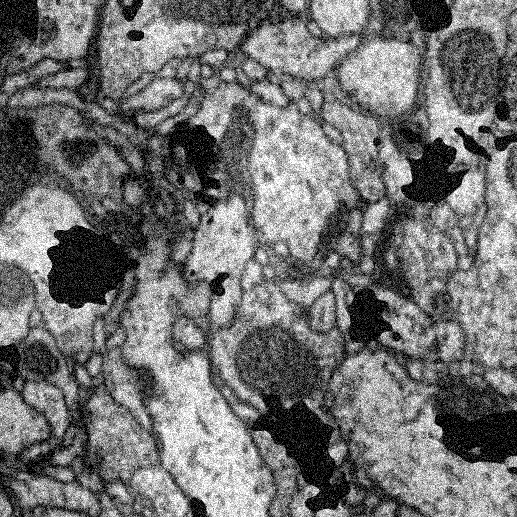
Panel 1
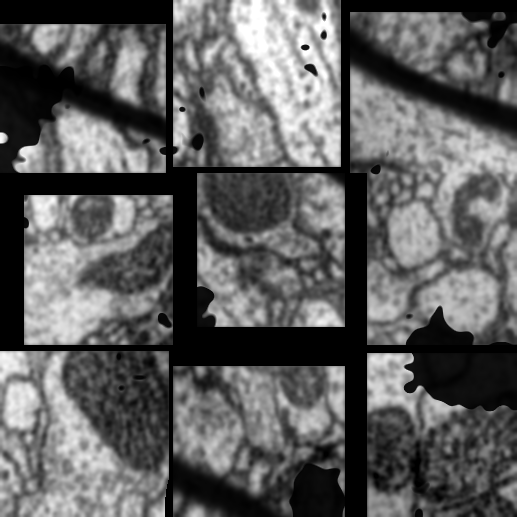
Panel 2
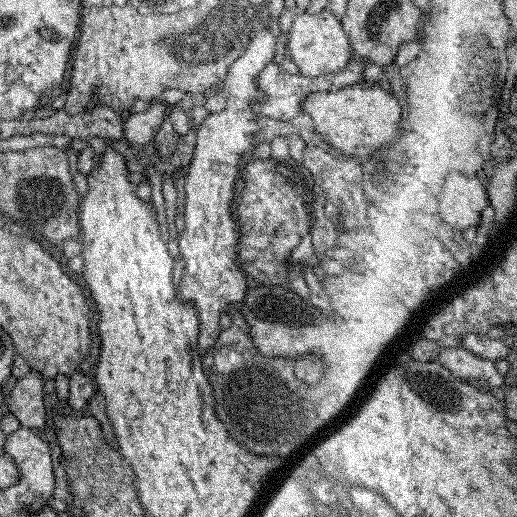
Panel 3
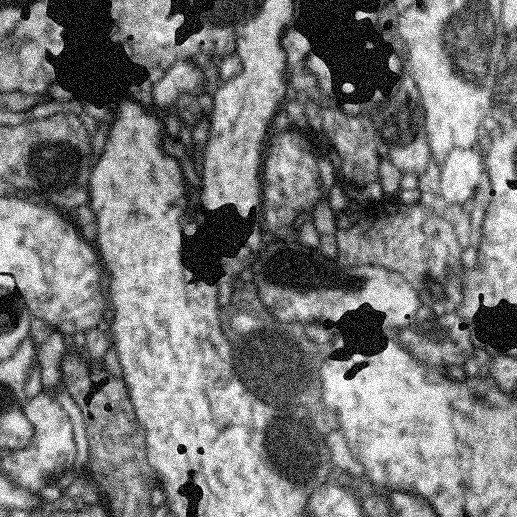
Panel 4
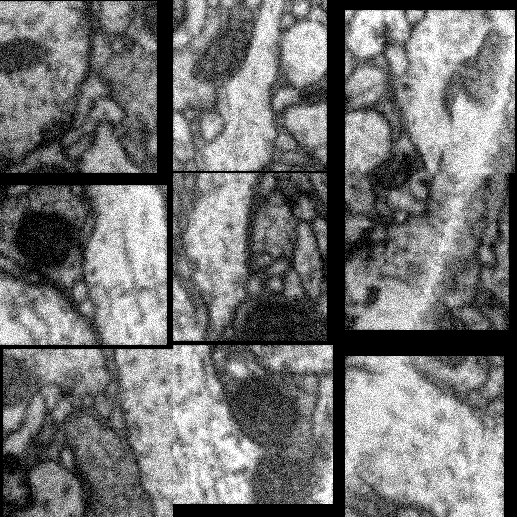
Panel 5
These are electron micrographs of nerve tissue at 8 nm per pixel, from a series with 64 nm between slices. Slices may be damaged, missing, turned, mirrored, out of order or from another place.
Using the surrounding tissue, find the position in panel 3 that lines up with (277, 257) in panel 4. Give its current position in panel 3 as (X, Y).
(260, 294)

